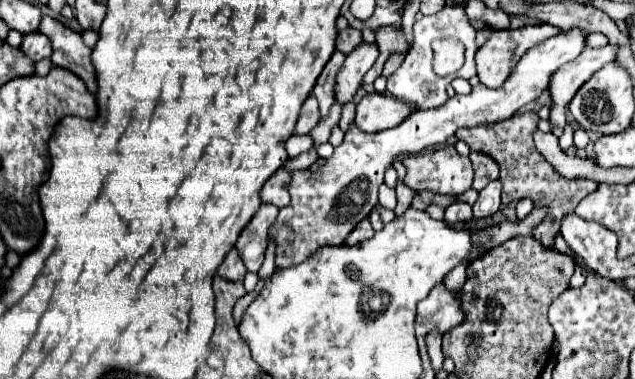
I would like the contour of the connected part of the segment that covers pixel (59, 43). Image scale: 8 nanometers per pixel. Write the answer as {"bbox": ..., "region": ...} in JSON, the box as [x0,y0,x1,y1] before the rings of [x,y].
{"bbox":[40,16,96,94],"region":[[[42,16],[40,28],[42,34],[46,34],[52,42],[52,64],[60,68],[68,68],[76,76],[80,76],[86,84],[86,88],[94,94],[96,92],[96,78],[94,68],[90,62],[92,50],[82,42],[82,36],[70,28],[66,28],[62,22]]]}

